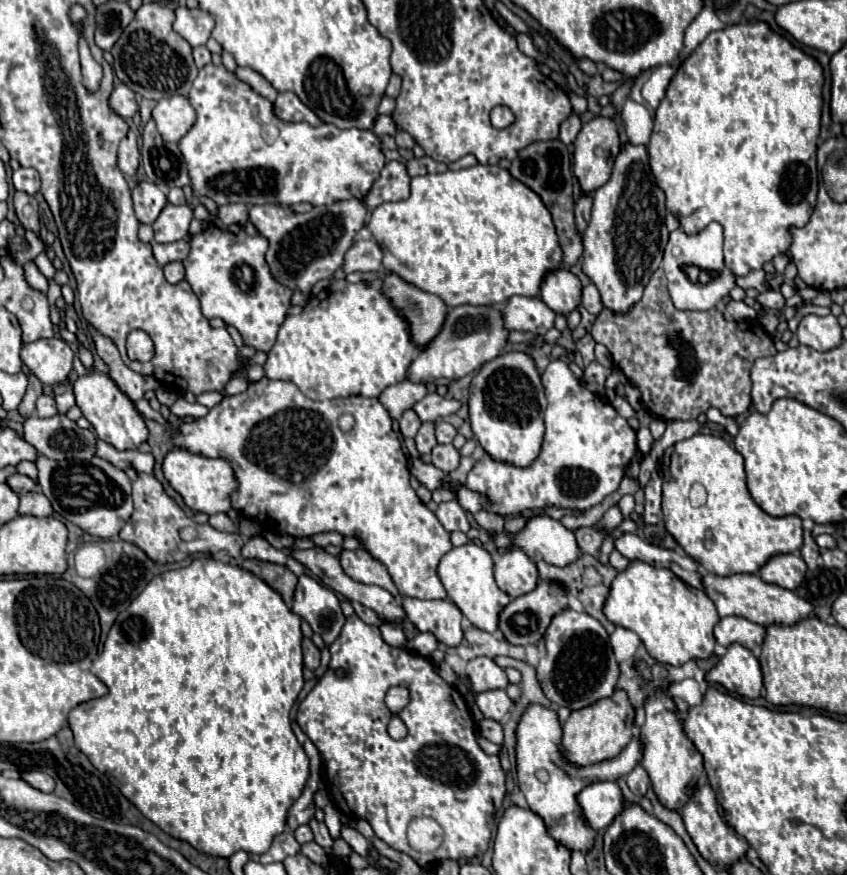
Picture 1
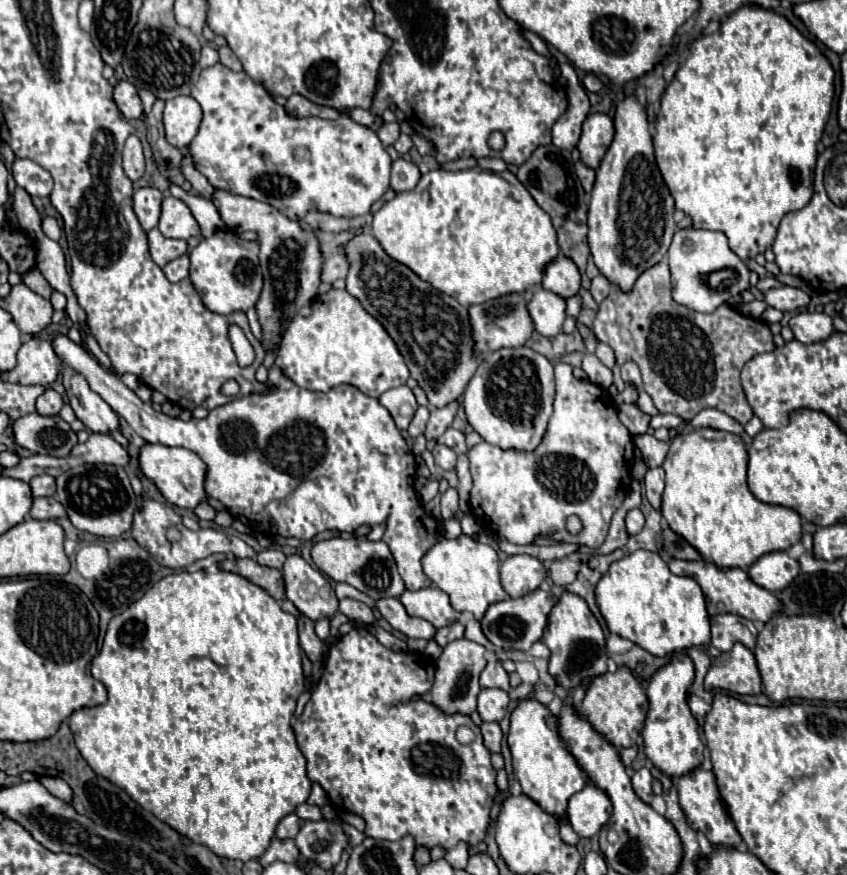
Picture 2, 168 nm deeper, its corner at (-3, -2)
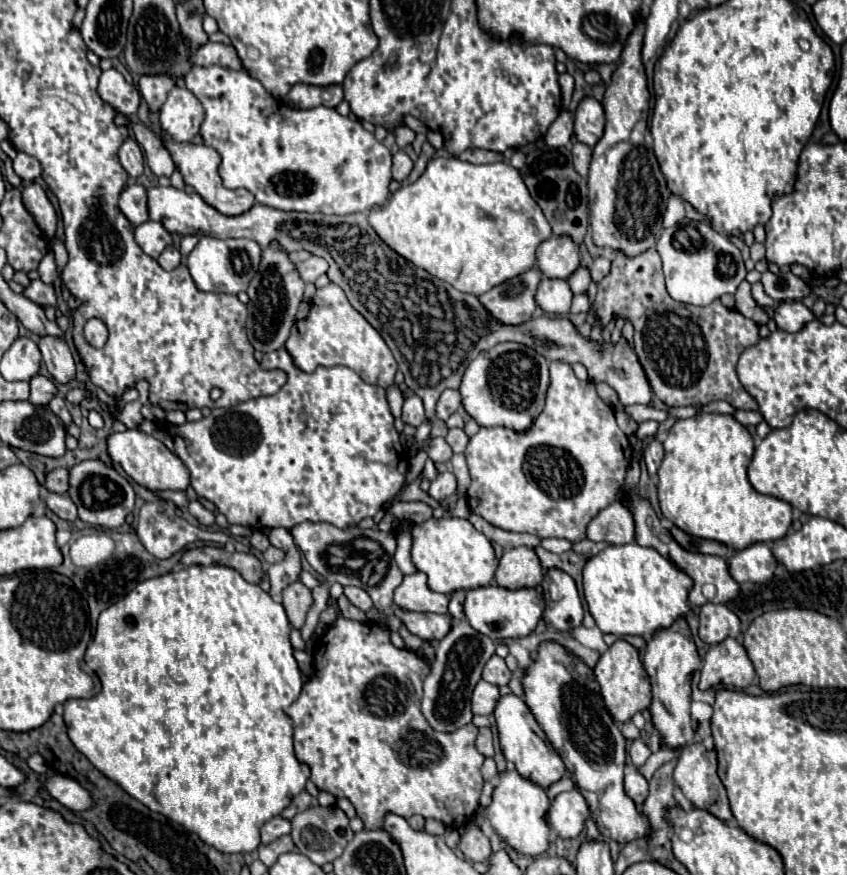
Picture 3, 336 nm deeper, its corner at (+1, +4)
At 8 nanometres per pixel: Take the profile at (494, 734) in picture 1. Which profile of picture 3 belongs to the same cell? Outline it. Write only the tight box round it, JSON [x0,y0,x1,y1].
[475,727,493,757]

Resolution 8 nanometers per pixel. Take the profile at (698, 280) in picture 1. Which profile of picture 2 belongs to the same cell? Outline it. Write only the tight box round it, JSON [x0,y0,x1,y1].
[669,229,749,313]

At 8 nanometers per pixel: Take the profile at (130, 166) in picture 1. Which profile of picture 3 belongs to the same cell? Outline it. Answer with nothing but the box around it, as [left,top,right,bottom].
[119,137,143,177]

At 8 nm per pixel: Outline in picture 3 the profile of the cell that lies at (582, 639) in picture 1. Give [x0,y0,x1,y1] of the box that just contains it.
[541,569,583,631]

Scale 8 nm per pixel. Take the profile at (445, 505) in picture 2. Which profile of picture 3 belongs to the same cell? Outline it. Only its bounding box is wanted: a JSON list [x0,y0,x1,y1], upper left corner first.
[429,471,457,499]

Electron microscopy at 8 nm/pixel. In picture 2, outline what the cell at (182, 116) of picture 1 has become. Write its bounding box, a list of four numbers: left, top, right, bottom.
[163,95,201,151]

